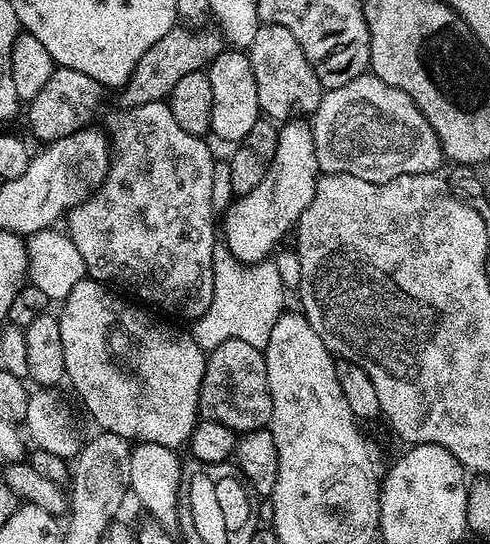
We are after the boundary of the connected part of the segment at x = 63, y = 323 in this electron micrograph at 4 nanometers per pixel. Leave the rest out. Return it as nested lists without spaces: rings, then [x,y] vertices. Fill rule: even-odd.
[[[85,277],[74,285],[57,312],[60,321],[60,341],[64,345],[66,379],[74,386],[86,411],[99,423],[99,428],[135,444],[155,443],[165,447],[182,449],[190,442],[192,429],[200,418],[198,414],[198,390],[204,381],[207,352],[196,345],[189,330],[169,327],[149,315],[151,312],[118,297],[105,284]]]

